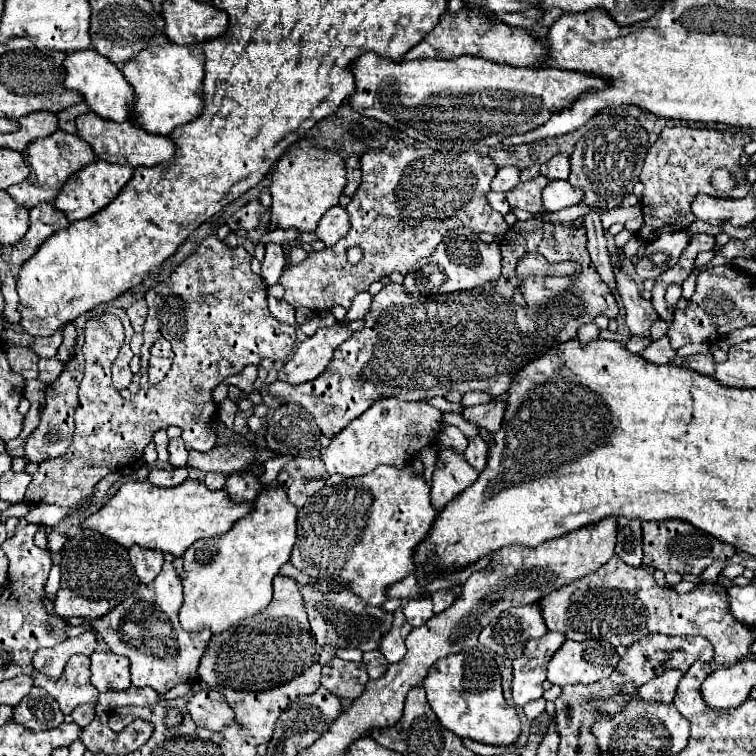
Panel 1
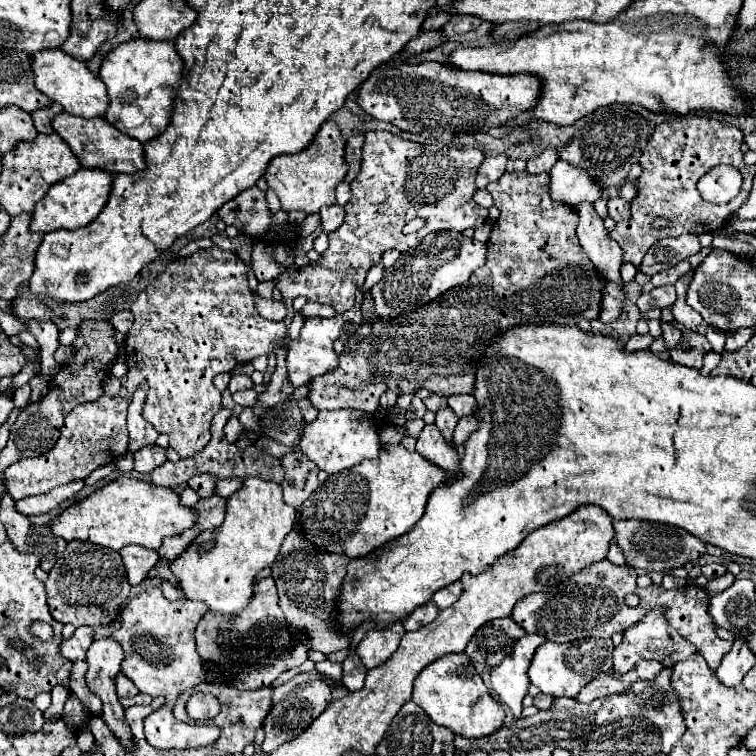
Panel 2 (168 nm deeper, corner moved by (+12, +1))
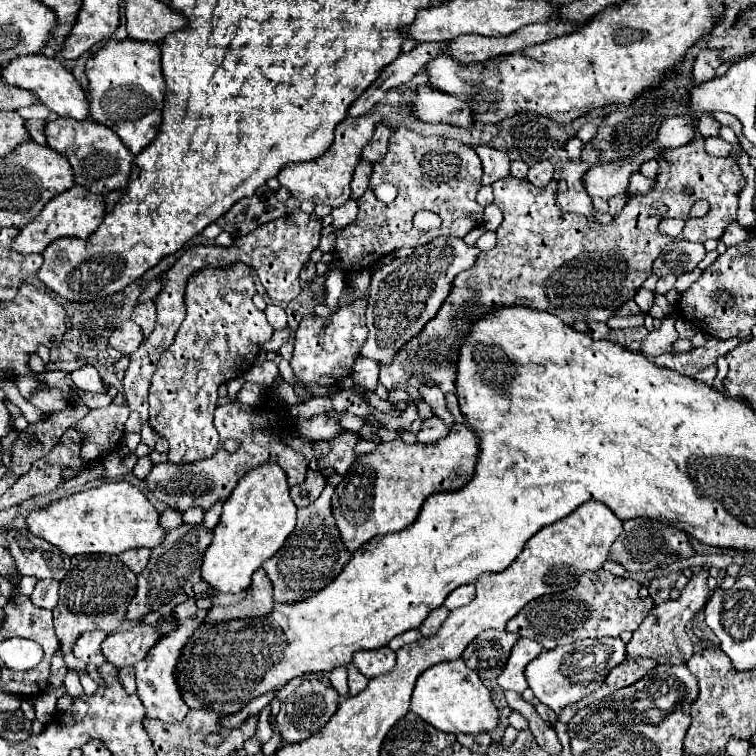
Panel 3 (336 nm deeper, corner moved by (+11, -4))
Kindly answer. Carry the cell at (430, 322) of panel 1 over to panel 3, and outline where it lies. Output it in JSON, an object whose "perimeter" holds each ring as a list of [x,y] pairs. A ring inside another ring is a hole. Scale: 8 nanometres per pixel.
{"perimeter":[[[697,134],[693,142],[681,148],[665,150],[657,158],[659,162],[659,174],[657,174],[657,184],[647,192],[647,194],[635,194],[627,198],[625,208],[621,210],[619,216],[615,216],[607,226],[589,222],[581,214],[569,214],[559,210],[555,204],[555,194],[557,194],[557,182],[551,180],[549,186],[537,188],[529,180],[519,180],[519,178],[505,178],[501,182],[493,184],[495,192],[495,204],[503,212],[503,224],[497,228],[497,246],[489,252],[481,252],[473,264],[473,268],[459,272],[453,278],[453,288],[439,308],[437,316],[427,322],[425,330],[417,334],[411,342],[407,342],[389,366],[381,366],[379,372],[379,382],[391,390],[391,388],[401,388],[405,390],[407,386],[439,386],[445,394],[455,392],[455,362],[457,362],[457,350],[459,344],[465,340],[465,334],[471,328],[471,322],[477,320],[477,316],[487,314],[491,308],[499,306],[529,306],[535,310],[545,310],[549,314],[559,316],[563,322],[569,326],[577,320],[583,322],[607,322],[623,302],[635,298],[637,290],[643,286],[645,278],[653,274],[651,266],[655,258],[663,252],[663,248],[675,240],[657,230],[659,222],[663,218],[681,218],[685,220],[685,228],[677,238],[689,238],[691,242],[705,242],[711,238],[721,238],[725,228],[735,220],[737,214],[737,202],[739,202],[739,192],[745,186],[745,178],[733,158],[713,158],[705,152],[703,148],[703,138]],[[685,186],[693,188],[693,194],[685,194]],[[697,200],[707,200],[711,204],[711,210],[705,218],[699,220],[689,220],[689,210]]]}

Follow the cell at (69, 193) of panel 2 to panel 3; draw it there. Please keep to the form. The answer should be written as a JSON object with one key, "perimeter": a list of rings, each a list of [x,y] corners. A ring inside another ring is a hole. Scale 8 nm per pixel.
{"perimeter":[[[73,186],[73,190],[67,190],[65,194],[53,198],[53,202],[49,202],[49,206],[45,206],[45,210],[41,210],[41,214],[17,234],[11,248],[19,254],[41,254],[57,238],[75,236],[85,240],[97,230],[103,216],[105,216],[103,196],[97,198],[97,194],[89,194],[89,190],[85,190],[83,186]]]}

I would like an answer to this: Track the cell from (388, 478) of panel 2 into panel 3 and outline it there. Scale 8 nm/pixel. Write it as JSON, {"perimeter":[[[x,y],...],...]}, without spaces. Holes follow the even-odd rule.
{"perimeter":[[[453,424],[451,432],[439,442],[431,444],[405,444],[401,440],[379,444],[373,452],[359,456],[343,480],[335,486],[333,496],[333,516],[337,518],[337,526],[341,530],[341,538],[345,546],[355,552],[361,544],[371,540],[373,536],[383,536],[387,532],[399,532],[411,526],[423,506],[423,502],[437,492],[455,492],[461,490],[475,474],[477,454],[479,454],[479,438],[467,424]]]}

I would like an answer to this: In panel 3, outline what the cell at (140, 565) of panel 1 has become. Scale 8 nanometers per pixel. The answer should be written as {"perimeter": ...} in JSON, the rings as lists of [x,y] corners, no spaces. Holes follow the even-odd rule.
{"perimeter":[[[135,548],[135,550],[127,550],[127,552],[119,554],[119,558],[121,558],[121,562],[123,562],[125,566],[129,566],[135,574],[139,574],[139,572],[145,568],[145,564],[147,564],[149,554],[151,554],[149,548]]]}

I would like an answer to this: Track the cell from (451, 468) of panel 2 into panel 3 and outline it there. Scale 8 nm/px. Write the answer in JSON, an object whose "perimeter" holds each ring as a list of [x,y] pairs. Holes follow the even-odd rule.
{"perimeter":[[[431,416],[431,418],[423,420],[421,430],[419,430],[419,434],[417,434],[417,442],[421,442],[421,444],[437,442],[437,440],[443,438],[445,434],[449,434],[449,426],[445,426],[441,418]]]}

